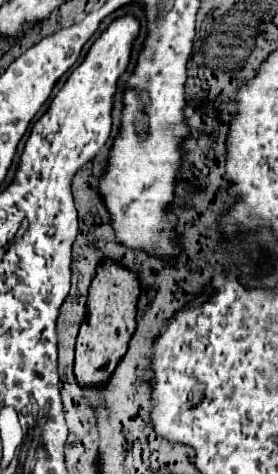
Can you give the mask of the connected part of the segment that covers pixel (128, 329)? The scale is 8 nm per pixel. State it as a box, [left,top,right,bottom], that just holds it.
[75,261,141,385]

